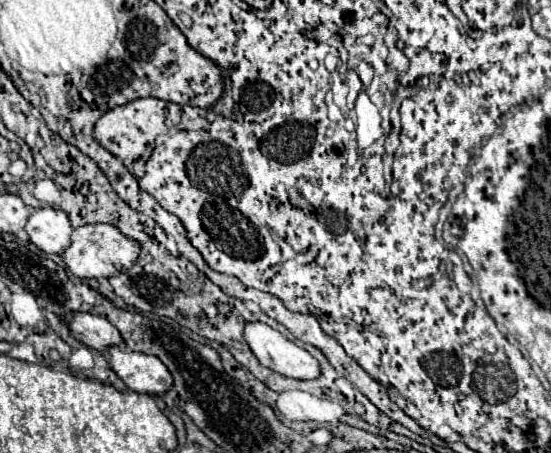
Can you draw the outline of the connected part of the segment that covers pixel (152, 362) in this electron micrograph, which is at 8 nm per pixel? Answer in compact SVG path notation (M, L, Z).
M108 346L106 358L116 376L134 392L164 394L172 386L168 368L156 358L122 346Z

